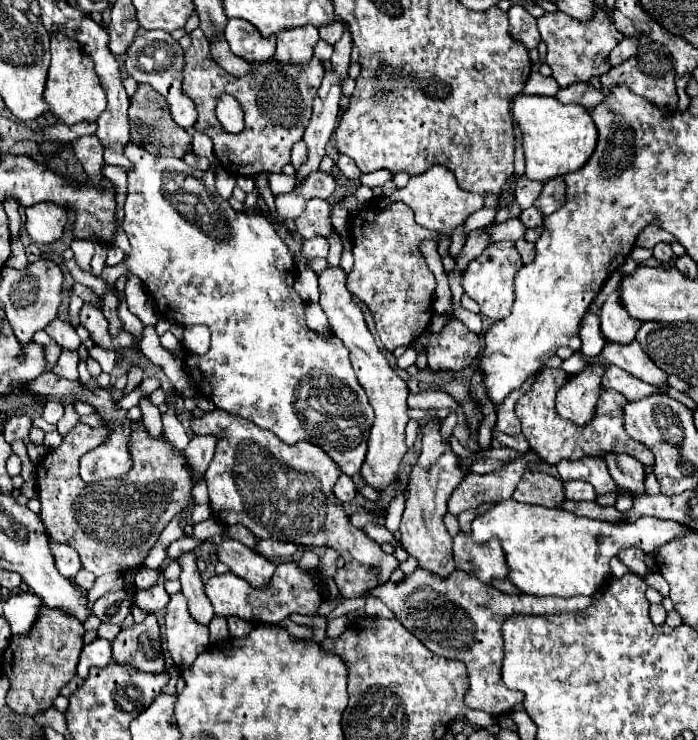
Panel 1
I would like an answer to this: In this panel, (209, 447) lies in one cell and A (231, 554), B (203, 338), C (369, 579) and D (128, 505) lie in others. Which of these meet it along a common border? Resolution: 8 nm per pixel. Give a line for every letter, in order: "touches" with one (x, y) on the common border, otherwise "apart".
A: apart
B: apart
C: touches (215, 450)
D: touches (189, 465)

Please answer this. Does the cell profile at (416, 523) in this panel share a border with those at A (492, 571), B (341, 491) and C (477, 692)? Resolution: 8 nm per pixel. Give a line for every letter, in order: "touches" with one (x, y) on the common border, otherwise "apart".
A: touches (452, 555)
B: apart
C: touches (437, 573)

